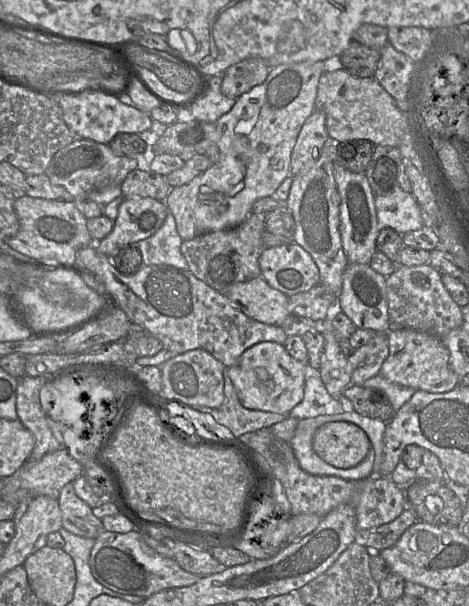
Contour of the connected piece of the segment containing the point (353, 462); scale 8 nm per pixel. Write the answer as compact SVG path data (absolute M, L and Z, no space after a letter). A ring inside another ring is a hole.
M345 421L320 426L313 436L312 446L322 460L339 469L357 466L371 450L367 433Z

